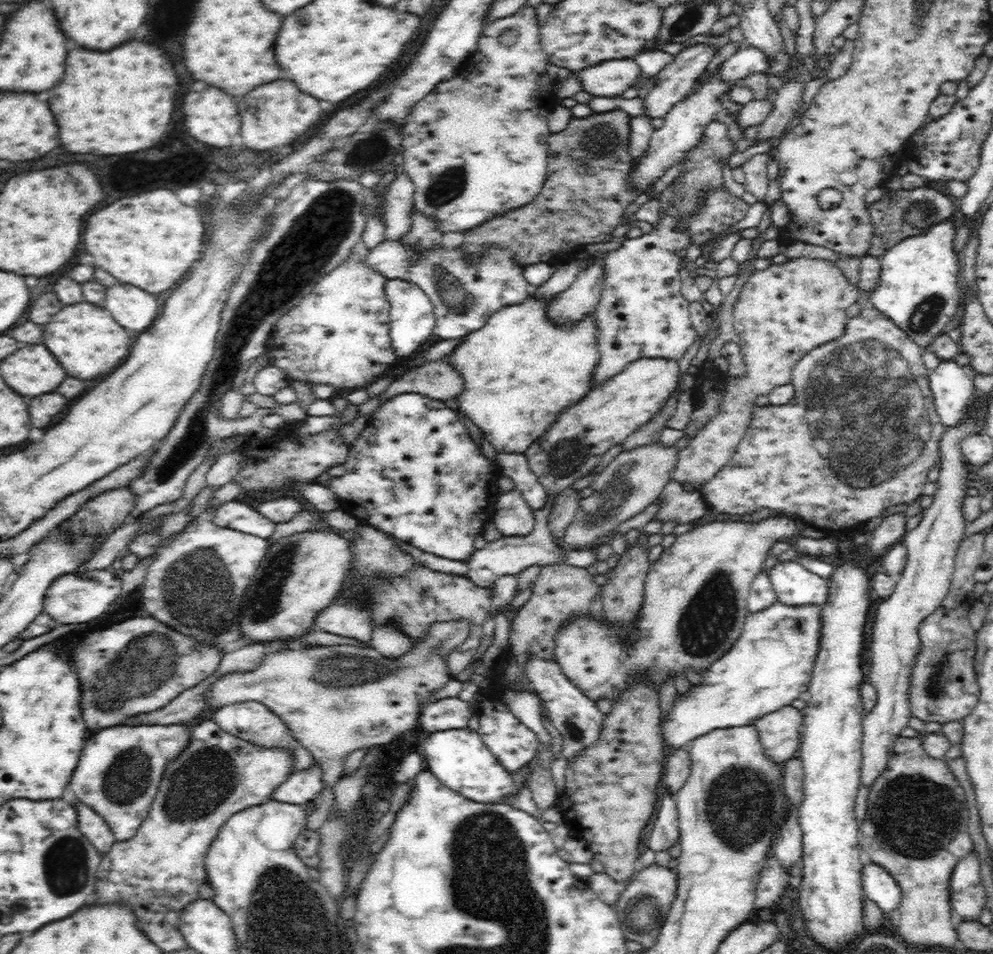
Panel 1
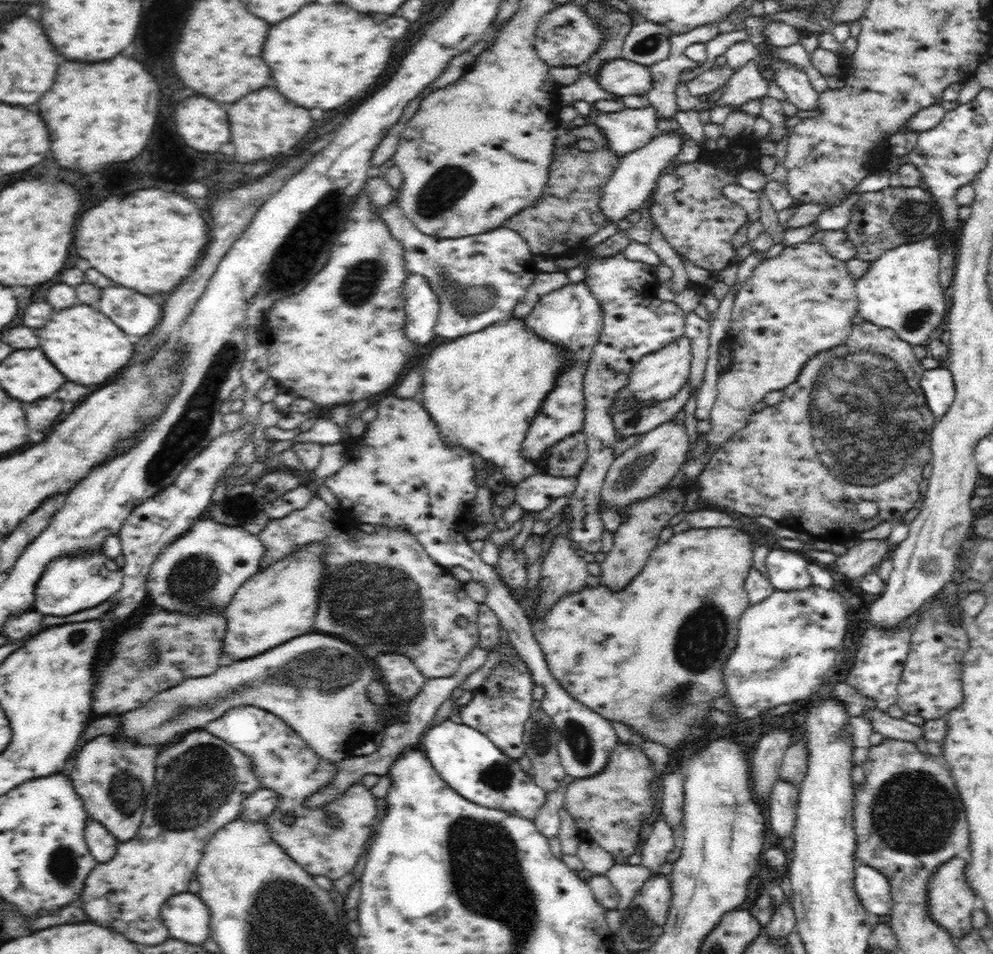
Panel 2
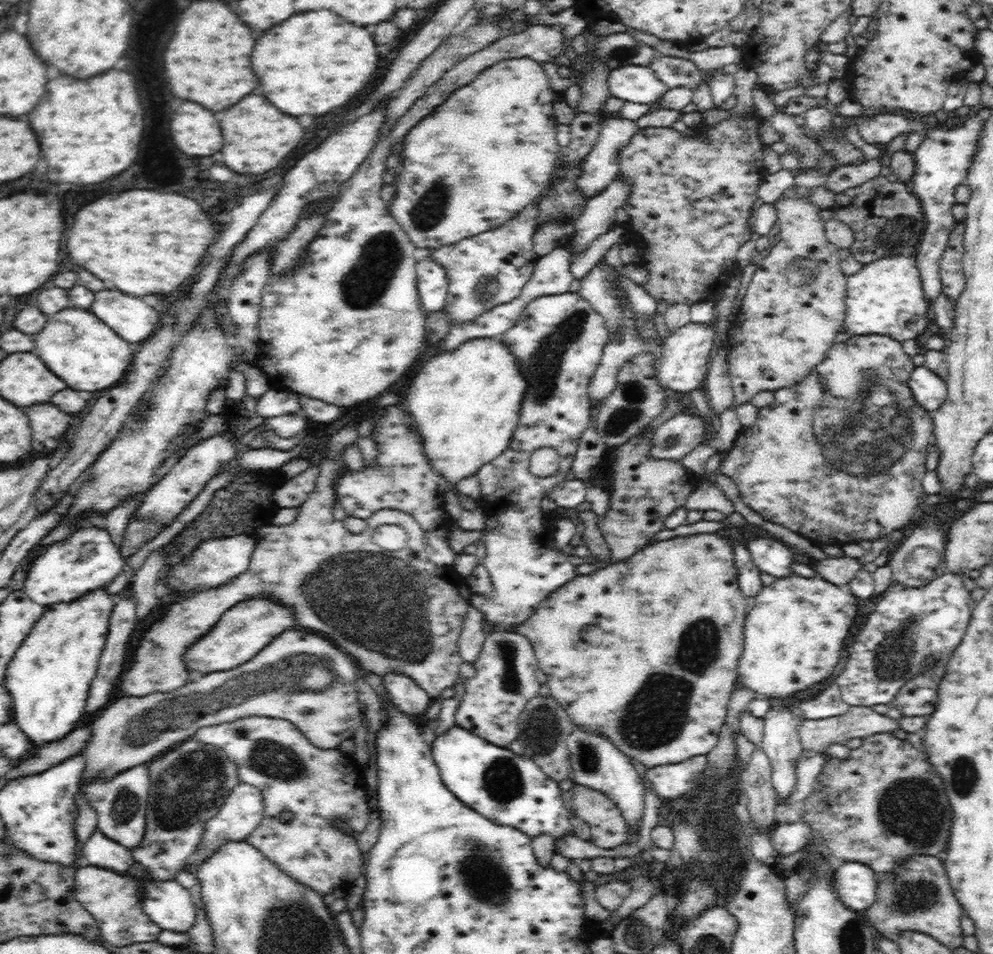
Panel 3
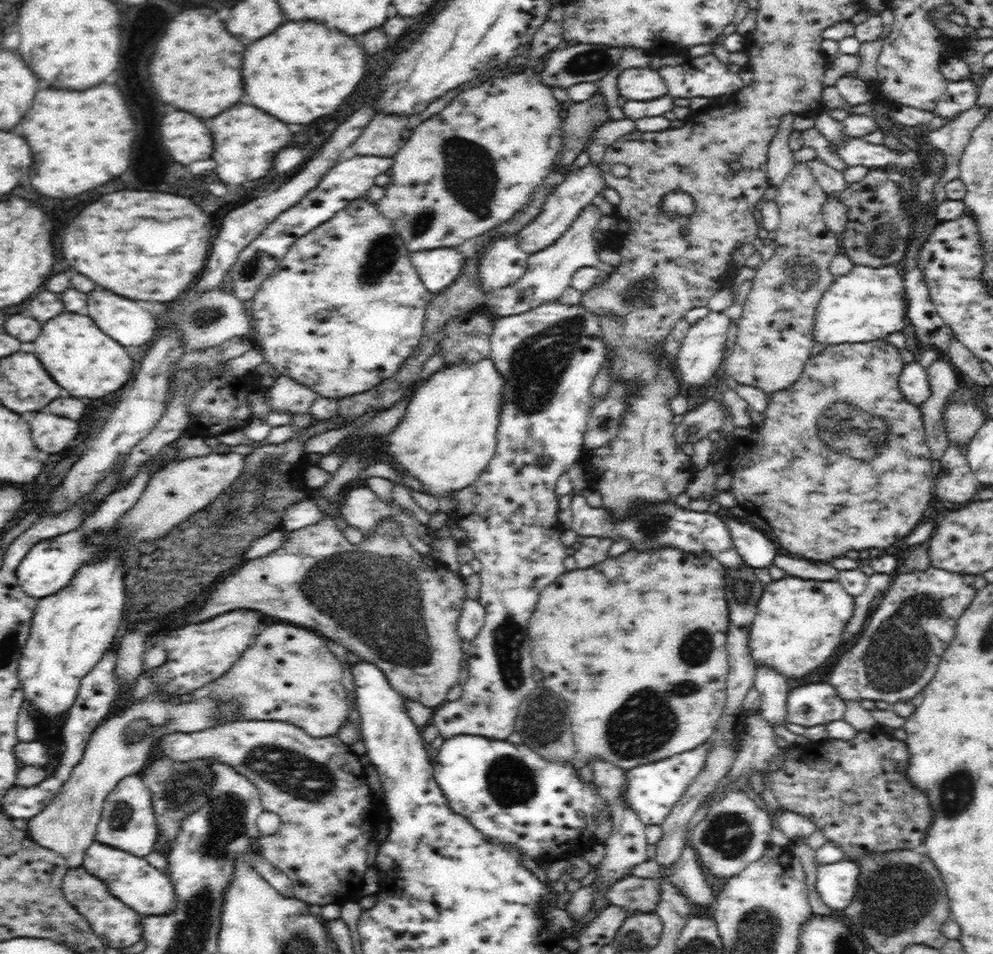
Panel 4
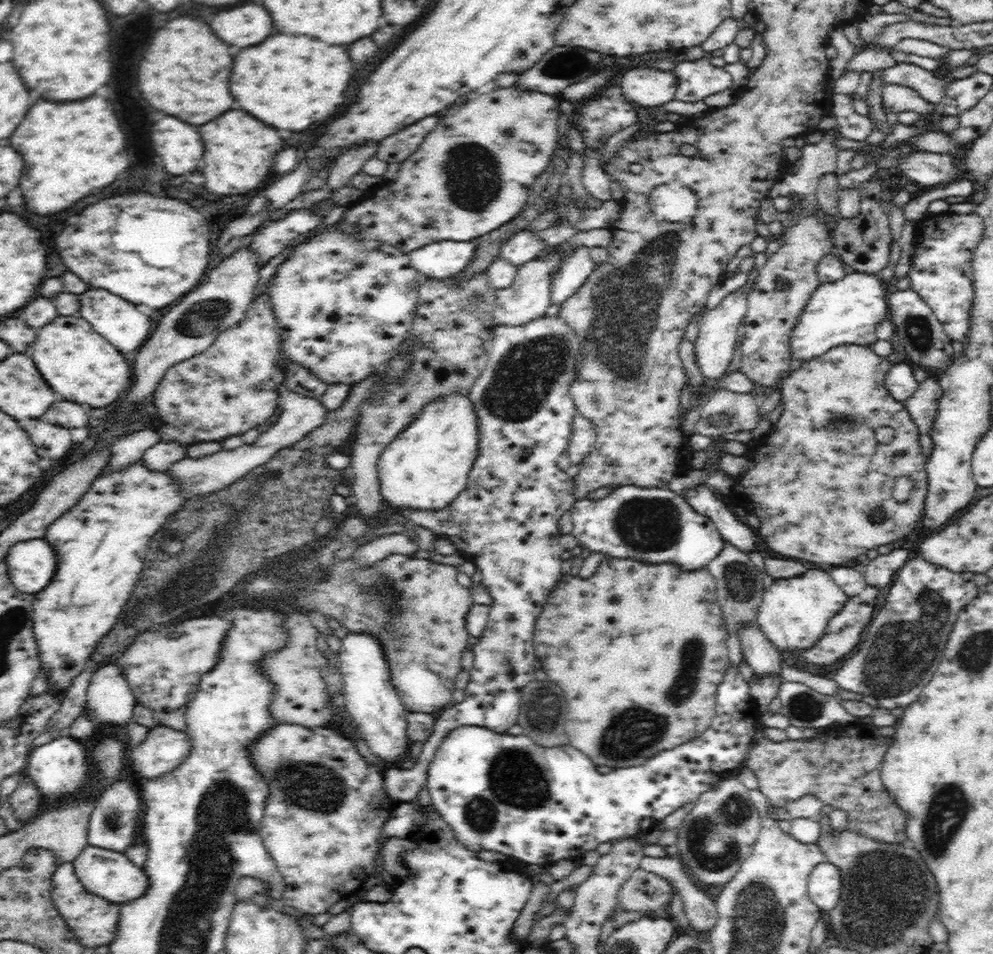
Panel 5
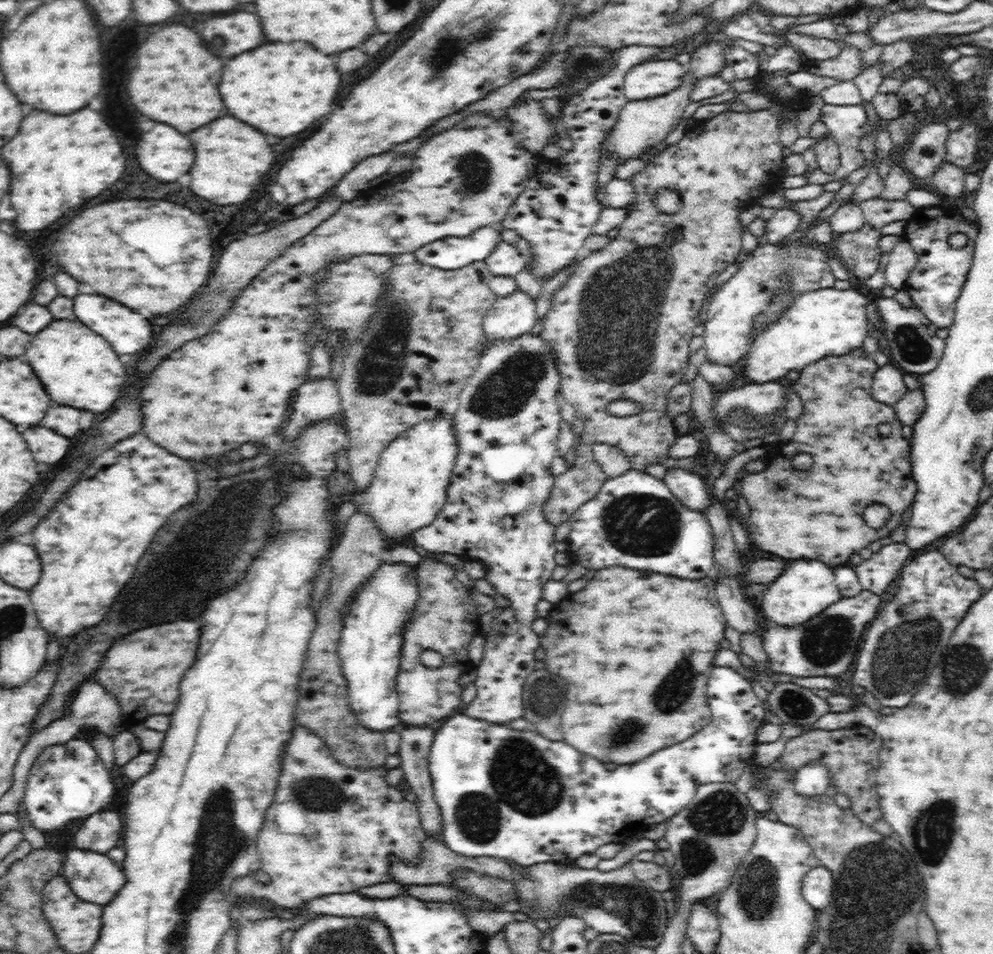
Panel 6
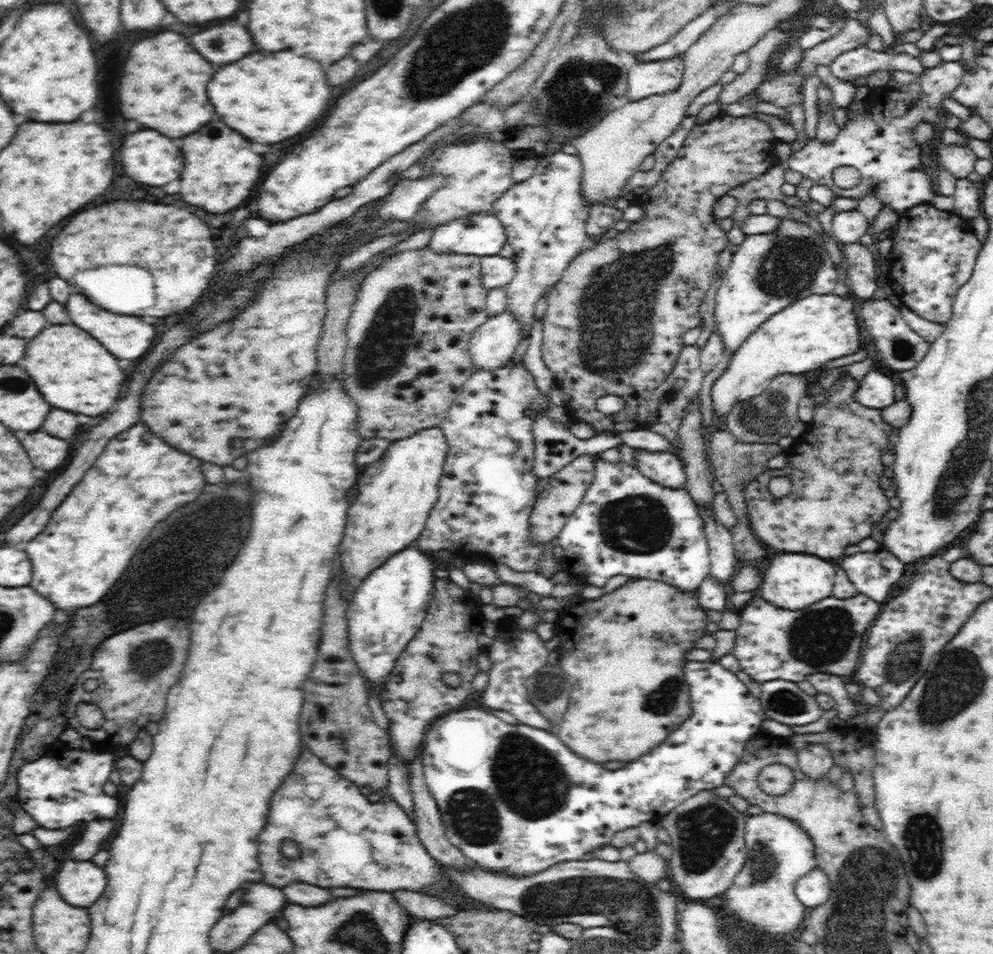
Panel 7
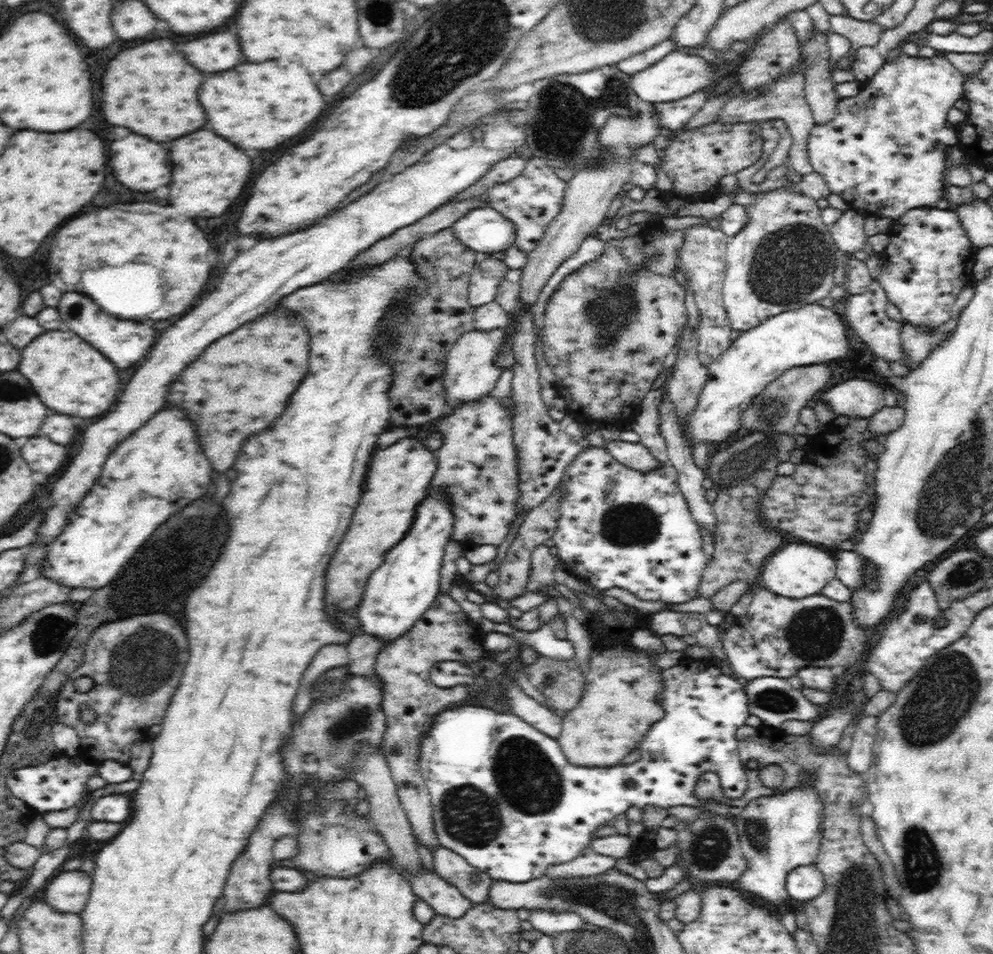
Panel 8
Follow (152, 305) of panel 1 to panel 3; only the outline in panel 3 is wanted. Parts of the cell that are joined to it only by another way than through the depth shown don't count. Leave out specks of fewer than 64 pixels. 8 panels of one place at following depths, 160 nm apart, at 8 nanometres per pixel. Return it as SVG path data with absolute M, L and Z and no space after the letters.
M116 290L96 292L90 310L126 342L146 340L160 324L160 314L154 308L144 304L140 298Z

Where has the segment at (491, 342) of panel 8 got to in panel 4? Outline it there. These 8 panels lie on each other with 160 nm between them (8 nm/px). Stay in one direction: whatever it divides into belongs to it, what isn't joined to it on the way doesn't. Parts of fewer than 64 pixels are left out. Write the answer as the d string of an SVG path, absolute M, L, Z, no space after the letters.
M590 204L584 207L570 228L563 232L563 235L554 244L530 255L528 269L516 284L490 292L486 295L484 305L488 306L488 309L492 309L498 317L521 314L537 308L544 302L558 300L564 291L570 287L573 275L580 268L593 267L601 272L611 270L611 266L603 264L598 259L596 244L592 235L594 230L598 228L598 221L602 215L604 214L597 206Z

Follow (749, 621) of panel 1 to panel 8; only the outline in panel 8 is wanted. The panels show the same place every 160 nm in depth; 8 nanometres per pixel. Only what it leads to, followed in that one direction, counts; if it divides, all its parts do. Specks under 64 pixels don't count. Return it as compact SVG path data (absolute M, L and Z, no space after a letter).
M788 544L768 558L757 584L781 597L803 599L820 594L828 582L837 578L836 572L836 561L826 550L820 550L820 547L812 544Z

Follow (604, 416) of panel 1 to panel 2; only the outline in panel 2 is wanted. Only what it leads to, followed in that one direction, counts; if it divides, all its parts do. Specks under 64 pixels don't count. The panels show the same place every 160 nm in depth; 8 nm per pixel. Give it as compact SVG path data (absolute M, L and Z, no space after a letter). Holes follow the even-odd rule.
M686 335L681 336L667 344L663 349L643 356L633 366L630 373L628 385L617 393L617 398L608 408L610 416L632 407L642 405L658 404L660 401L673 398L682 390L690 376L692 349L690 339ZM583 431L548 446L536 463L541 472L555 477L576 477L586 459L586 444Z

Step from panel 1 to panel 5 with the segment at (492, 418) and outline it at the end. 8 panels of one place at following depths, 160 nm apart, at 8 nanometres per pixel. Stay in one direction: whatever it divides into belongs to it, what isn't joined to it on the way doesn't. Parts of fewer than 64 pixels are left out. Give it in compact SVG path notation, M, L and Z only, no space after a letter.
M467 394L434 398L396 434L378 460L379 491L383 504L397 513L406 510L441 510L466 488L468 473L479 453L479 420Z

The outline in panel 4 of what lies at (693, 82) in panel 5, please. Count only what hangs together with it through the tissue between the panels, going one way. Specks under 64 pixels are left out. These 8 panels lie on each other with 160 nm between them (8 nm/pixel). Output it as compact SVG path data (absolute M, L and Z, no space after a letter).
M713 54L687 59L686 62L678 66L664 66L664 68L658 68L657 71L662 75L669 94L676 98L704 97L716 99L722 94L731 95L744 86L738 73L728 70L727 65L718 61L718 58Z

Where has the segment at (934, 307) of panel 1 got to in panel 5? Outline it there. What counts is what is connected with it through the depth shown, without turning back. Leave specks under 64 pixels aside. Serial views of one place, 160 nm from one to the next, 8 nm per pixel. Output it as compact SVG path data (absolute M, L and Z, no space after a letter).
M849 270L841 280L818 286L789 338L791 360L805 363L840 345L872 346L878 340L876 327L890 318L884 282L877 275Z

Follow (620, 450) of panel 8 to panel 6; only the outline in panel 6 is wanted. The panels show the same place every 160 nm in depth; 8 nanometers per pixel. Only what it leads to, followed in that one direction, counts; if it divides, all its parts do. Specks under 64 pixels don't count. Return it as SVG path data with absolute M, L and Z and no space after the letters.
M667 468L662 481L684 506L692 510L704 512L711 503L712 493L710 493L707 480L692 471Z

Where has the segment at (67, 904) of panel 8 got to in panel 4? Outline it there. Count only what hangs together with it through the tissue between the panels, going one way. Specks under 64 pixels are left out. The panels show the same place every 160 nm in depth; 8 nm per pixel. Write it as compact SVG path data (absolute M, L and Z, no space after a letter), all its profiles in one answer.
M94 841L84 854L83 868L104 880L110 894L140 915L163 915L174 912L175 888L170 879L146 862L143 857Z

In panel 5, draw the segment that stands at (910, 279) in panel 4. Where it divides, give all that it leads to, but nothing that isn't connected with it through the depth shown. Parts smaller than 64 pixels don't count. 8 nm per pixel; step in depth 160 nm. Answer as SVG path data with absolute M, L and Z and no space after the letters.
M912 290L898 291L888 296L887 303L890 310L889 320L894 324L896 338L898 342L902 342L904 352L912 364L918 364L927 371L938 371L950 356L954 356L953 340L945 333L944 326L920 295Z

